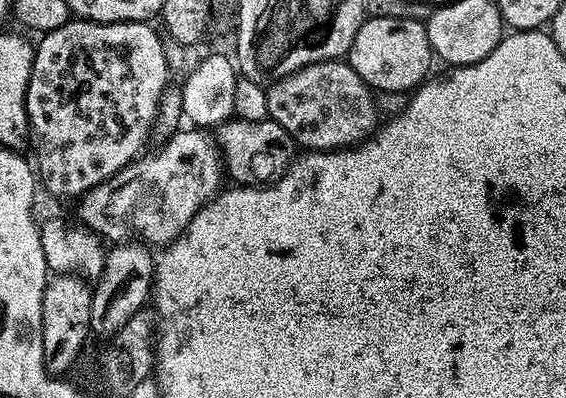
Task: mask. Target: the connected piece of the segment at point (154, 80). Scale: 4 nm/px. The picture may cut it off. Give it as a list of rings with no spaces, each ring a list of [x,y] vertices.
[[[75,17],[71,22],[61,25],[61,29],[48,31],[40,38],[43,40],[35,47],[35,60],[27,86],[27,116],[31,122],[31,135],[39,138],[37,179],[42,190],[44,187],[49,194],[56,195],[59,199],[78,200],[79,196],[84,195],[89,189],[118,175],[124,167],[130,167],[144,154],[143,146],[146,145],[147,138],[152,138],[155,130],[155,119],[159,115],[159,102],[169,86],[169,80],[167,80],[169,60],[165,39],[158,30],[155,32],[151,26],[152,24],[147,21],[142,23],[90,23],[87,19]]]

